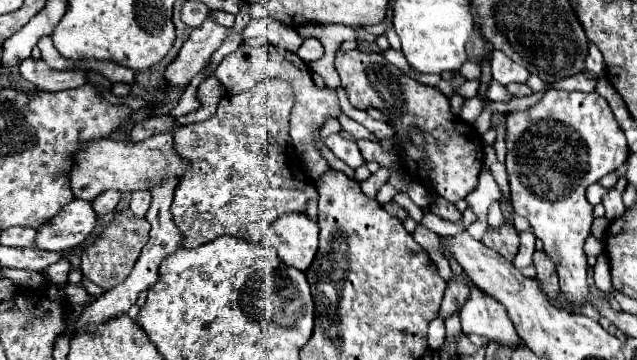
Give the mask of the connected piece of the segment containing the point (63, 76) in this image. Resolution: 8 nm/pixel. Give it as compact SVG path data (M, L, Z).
M24 58L18 62L18 70L20 76L28 82L32 82L34 86L38 86L40 90L66 90L66 88L74 88L74 86L82 86L86 84L86 74L84 70L52 70L48 68L48 64L40 58Z

